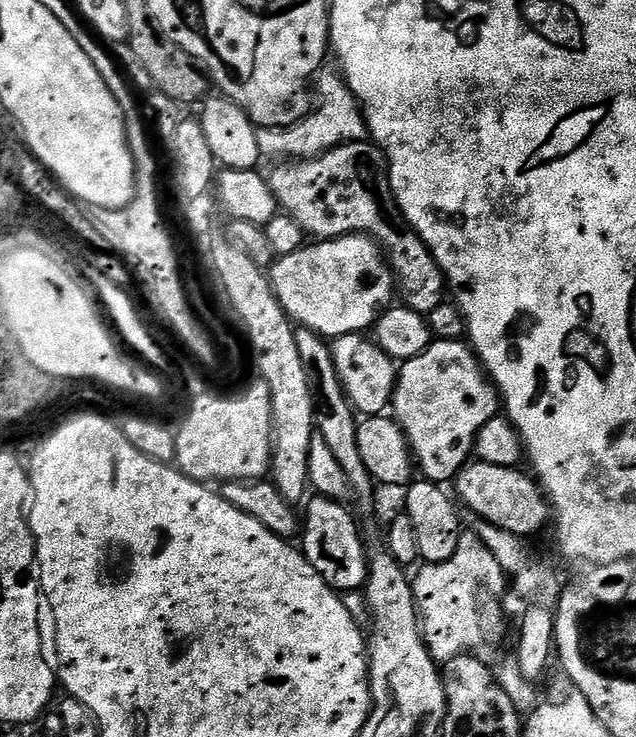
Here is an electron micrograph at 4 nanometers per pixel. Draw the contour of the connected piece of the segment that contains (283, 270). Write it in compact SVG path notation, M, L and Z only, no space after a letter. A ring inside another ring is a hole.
M359 234L339 236L333 240L317 239L312 243L316 244L305 243L297 252L281 256L271 265L272 288L286 314L299 327L314 330L325 338L345 336L351 332L363 333L371 329L394 300L394 277L380 245L371 236Z

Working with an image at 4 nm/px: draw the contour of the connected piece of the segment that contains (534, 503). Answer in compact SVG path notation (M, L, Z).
M472 462L460 471L460 475L454 481L456 487L455 495L458 497L459 503L465 508L469 508L476 514L494 526L500 527L502 530L509 531L510 534L518 535L523 538L532 538L535 532L540 532L544 528L544 523L550 520L550 505L548 497L545 496L543 488L527 471L520 472L519 467L507 468L506 466L490 466L481 462Z

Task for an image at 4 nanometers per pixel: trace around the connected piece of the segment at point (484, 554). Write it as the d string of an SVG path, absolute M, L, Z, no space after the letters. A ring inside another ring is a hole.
M465 531L463 535L460 537L460 541L458 542L458 550L454 554L454 558L450 558L446 562L438 562L437 564L424 564L422 570L424 572L420 572L417 576L413 575L411 577L412 581L412 593L414 594L414 602L416 603L416 613L420 615L420 629L422 630L422 634L424 635L424 641L426 642L426 646L430 650L430 654L435 658L437 664L443 666L445 664L450 663L454 658L458 658L459 656L473 656L474 658L478 658L483 664L489 668L494 674L494 678L497 682L502 686L502 690L506 690L506 694L510 694L510 698L514 702L514 706L518 711L520 711L521 717L527 718L531 716L534 710L538 710L542 703L542 697L536 693L537 685L535 683L530 682L526 678L522 678L522 670L518 666L518 662L516 661L516 653L515 651L509 650L508 652L504 649L504 584L506 588L506 575L502 568L499 565L498 559L494 558L494 554L490 552L490 550L480 541L479 537L473 531Z

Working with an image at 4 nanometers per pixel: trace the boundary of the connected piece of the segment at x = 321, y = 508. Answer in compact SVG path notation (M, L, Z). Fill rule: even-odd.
M319 494L311 498L312 501L307 501L308 517L305 515L302 520L304 557L337 593L359 593L368 583L368 554L355 518L344 509L345 505L339 500L328 500Z

